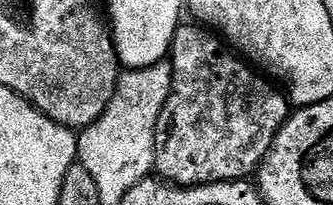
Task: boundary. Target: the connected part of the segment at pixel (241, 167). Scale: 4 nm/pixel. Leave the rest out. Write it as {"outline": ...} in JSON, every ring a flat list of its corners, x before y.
{"outline":[[180,25,172,41,172,87,156,125,155,173,173,186,209,186,212,182,238,182,259,171,261,162,267,158,274,144,277,132,288,118,290,102,281,91,280,95,267,82,269,79,263,73,255,74,252,71,255,69,243,57,233,53,223,37,217,36,203,25,191,25]]}

